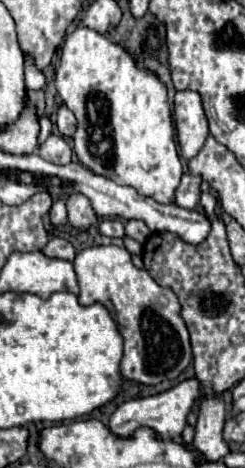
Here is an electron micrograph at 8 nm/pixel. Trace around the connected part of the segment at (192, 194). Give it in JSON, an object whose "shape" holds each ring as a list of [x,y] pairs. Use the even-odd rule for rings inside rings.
{"shape":[[[185,174],[181,178],[181,184],[175,190],[175,204],[181,208],[195,208],[199,204],[199,196],[201,196],[199,184],[201,184],[199,176]]]}

